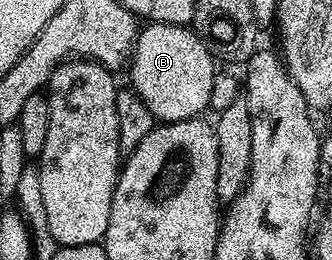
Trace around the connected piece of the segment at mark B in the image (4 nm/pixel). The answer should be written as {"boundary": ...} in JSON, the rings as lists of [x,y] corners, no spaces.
{"boundary":[[[149,23],[147,26],[141,27],[139,29],[138,35],[136,37],[136,46],[132,50],[132,59],[130,61],[130,69],[132,68],[132,81],[130,81],[130,87],[133,92],[139,94],[142,99],[146,102],[146,106],[150,106],[150,110],[156,115],[157,121],[160,122],[178,122],[179,120],[190,120],[201,115],[200,111],[205,111],[208,108],[208,103],[210,102],[210,89],[214,86],[214,78],[216,77],[218,71],[218,65],[212,61],[213,53],[210,51],[208,53],[208,48],[203,39],[191,27],[181,26],[178,24],[153,24]]]}

